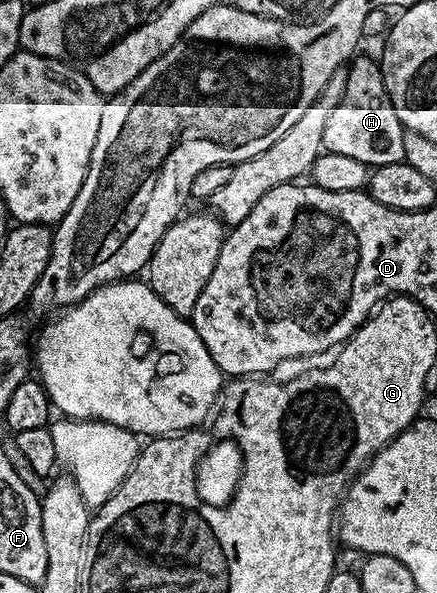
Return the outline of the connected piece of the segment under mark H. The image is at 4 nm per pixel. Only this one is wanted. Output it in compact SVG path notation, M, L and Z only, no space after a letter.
M355 57L346 70L344 96L324 128L322 148L325 153L352 156L364 165L377 168L384 164L396 164L404 159L404 136L407 131L396 116L396 108L386 91L382 79L382 67L370 58Z

